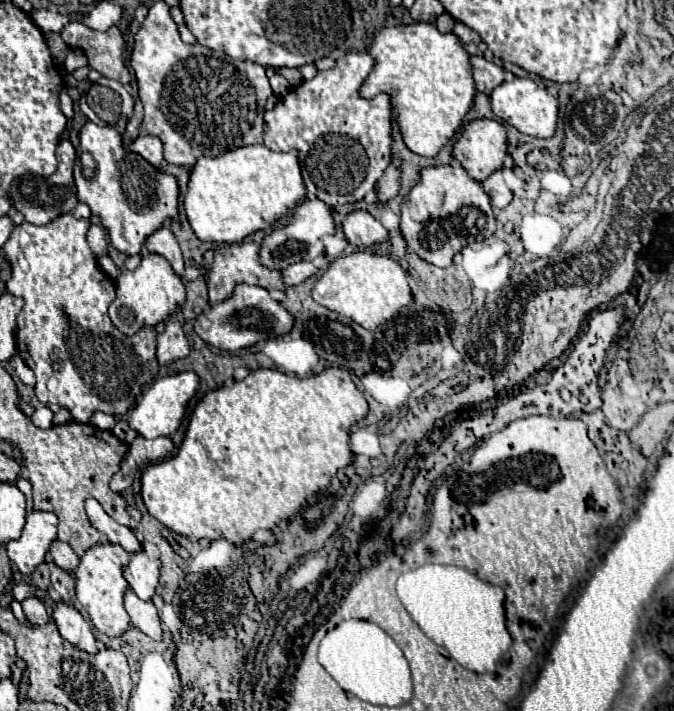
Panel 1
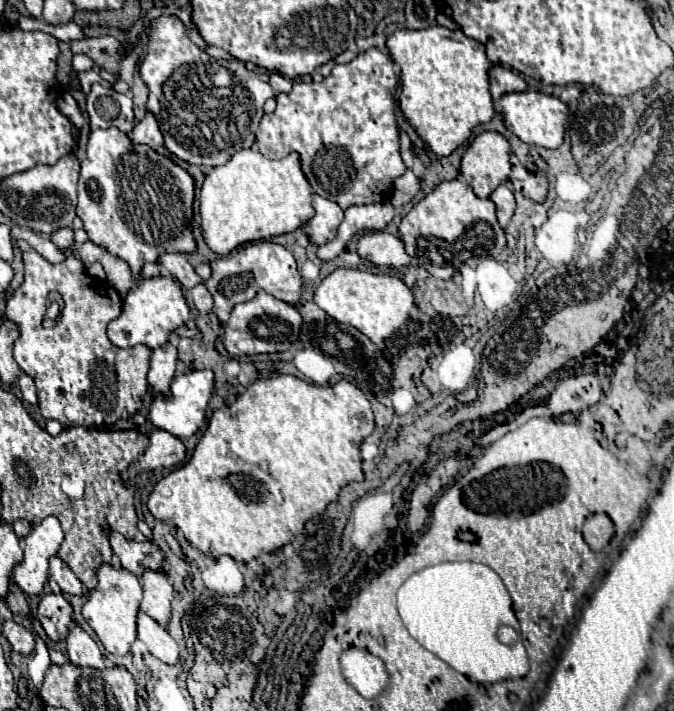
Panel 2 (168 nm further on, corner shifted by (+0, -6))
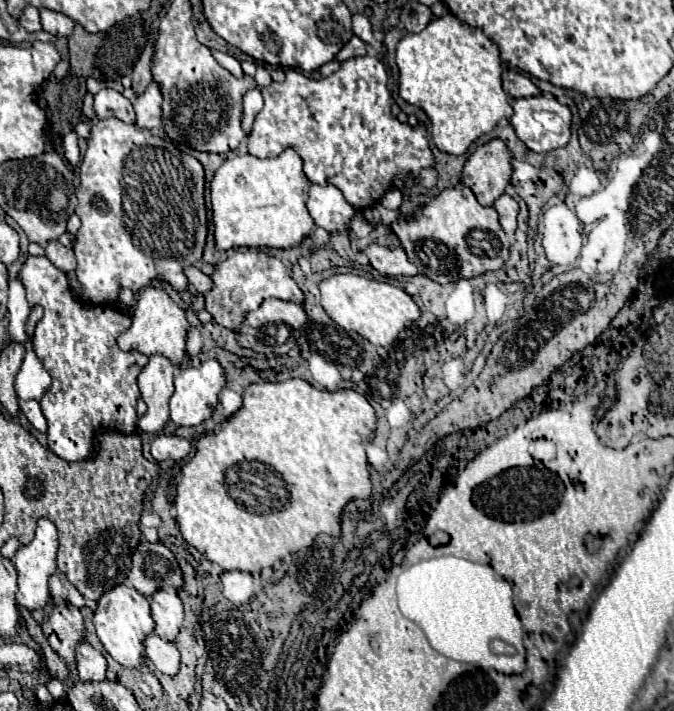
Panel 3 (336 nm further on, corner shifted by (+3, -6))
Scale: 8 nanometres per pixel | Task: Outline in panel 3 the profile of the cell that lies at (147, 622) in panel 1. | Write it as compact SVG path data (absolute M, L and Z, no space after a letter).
M150 634L144 640L144 650L146 650L146 656L154 662L154 666L162 674L168 674L168 676L178 674L178 670L180 670L180 652L172 642L166 642L160 636Z

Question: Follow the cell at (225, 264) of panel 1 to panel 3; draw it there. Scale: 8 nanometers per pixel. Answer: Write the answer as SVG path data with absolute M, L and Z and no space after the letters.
M228 250L228 258L220 262L212 274L214 288L206 292L206 310L212 314L212 318L230 328L238 330L246 318L248 312L256 310L266 298L278 298L284 302L296 302L302 304L304 294L292 280L292 272L288 266L284 266L276 256L268 252L238 252Z

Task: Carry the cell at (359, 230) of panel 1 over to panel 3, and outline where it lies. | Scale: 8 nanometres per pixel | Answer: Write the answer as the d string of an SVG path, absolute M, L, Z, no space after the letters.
M370 244L366 248L366 256L370 264L384 276L416 276L416 266L406 258L404 248L388 250L380 244Z

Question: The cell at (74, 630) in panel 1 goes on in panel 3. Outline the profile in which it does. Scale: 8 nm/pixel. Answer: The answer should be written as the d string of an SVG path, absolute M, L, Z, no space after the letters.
M80 642L76 648L76 660L78 660L78 674L84 682L102 682L106 680L106 658L102 652L92 648L88 642Z

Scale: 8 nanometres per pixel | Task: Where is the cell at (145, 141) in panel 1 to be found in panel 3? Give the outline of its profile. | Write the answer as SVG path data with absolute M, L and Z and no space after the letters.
M154 80L148 84L148 88L142 94L136 96L134 110L136 110L136 124L140 128L148 128L148 130L160 128L160 124L162 124L162 92Z

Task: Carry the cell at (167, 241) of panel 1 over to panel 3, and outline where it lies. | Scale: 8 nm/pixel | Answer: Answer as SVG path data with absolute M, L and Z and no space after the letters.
M188 266L186 270L184 270L184 274L186 274L186 278L190 280L190 286L194 288L194 290L198 290L198 292L208 292L210 288L212 288L212 280L210 280L210 276L206 276L206 274L202 274L196 266Z

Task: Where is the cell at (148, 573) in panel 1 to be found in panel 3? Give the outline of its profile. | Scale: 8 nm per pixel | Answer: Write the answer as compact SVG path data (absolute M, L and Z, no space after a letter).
M158 590L152 596L152 618L156 620L156 634L174 642L184 622L182 602L174 590Z

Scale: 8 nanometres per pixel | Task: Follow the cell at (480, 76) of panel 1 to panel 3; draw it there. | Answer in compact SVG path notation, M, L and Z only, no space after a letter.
M508 70L502 76L504 80L504 90L512 96L512 98L530 98L530 96L538 96L540 88L536 88L536 84L530 80L530 76L516 72L516 70Z

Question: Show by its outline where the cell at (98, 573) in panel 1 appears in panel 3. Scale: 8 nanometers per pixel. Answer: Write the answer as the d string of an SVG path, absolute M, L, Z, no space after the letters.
M120 584L106 592L98 600L98 610L94 612L94 626L100 642L108 654L126 668L140 668L144 662L144 638L154 632L154 620L150 614L150 602L146 596L136 592L128 584Z

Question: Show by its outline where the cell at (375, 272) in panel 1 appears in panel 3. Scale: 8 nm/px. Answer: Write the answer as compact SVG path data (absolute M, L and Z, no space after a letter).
M336 274L320 282L320 292L322 308L338 326L358 332L376 346L390 346L410 322L420 318L420 308L416 302L402 288L388 282L376 282L356 274Z

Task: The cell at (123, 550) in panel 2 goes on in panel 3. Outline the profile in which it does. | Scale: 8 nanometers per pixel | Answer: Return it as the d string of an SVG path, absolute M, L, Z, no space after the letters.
M142 542L134 550L128 580L146 598L150 598L156 590L180 590L184 584L182 570L174 554L160 542Z

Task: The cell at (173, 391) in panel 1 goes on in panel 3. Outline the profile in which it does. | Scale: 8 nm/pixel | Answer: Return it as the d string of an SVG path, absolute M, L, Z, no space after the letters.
M206 360L198 368L178 370L174 376L174 394L170 398L170 420L176 426L198 426L214 414L218 392L226 386L226 372L218 360Z

